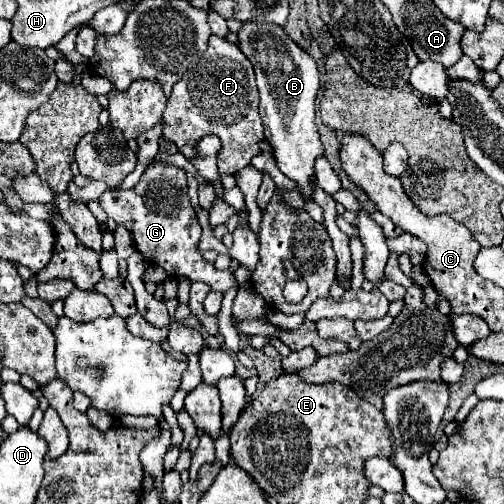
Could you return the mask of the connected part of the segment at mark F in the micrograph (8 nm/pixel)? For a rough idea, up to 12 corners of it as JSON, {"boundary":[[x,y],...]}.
{"boundary":[[213,34],[173,86],[163,138],[189,160],[217,134],[219,174],[265,140],[251,62]]}

